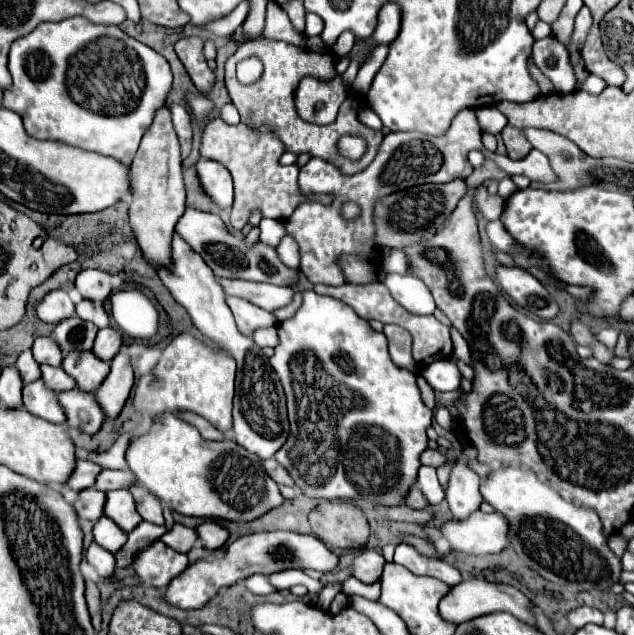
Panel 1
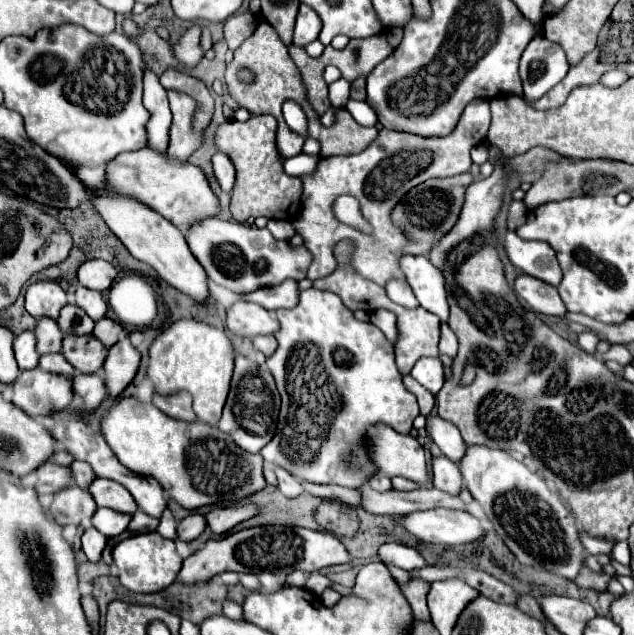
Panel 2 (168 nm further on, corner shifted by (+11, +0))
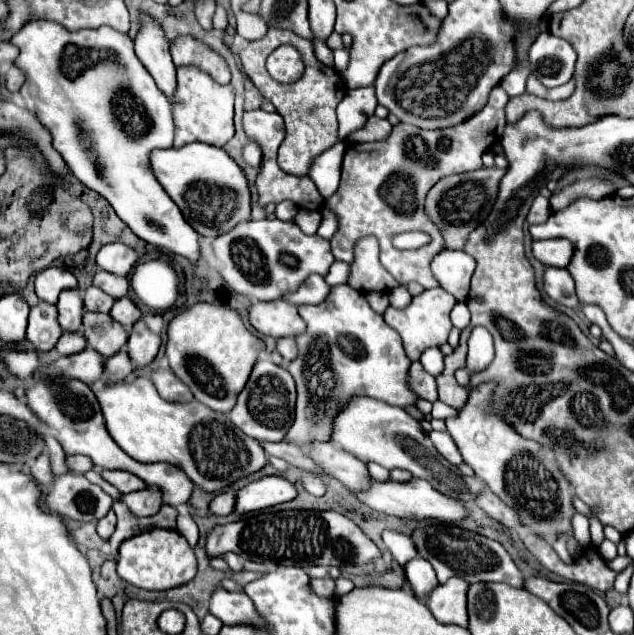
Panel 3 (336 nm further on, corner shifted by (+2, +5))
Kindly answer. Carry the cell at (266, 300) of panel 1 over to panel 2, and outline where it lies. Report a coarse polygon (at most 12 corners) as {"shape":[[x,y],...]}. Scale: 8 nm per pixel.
{"shape":[[288,279],[262,287],[240,299],[268,311],[292,309],[298,303],[298,283]]}

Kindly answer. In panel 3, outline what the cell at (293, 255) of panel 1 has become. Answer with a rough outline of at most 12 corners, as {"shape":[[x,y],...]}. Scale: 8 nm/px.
{"shape":[[323,210],[317,234],[331,240],[339,228],[339,220],[333,212]]}

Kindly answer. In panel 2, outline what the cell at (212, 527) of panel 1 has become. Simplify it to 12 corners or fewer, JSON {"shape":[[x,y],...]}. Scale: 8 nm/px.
{"shape":[[250,505],[214,509],[206,513],[212,533],[228,533],[240,521],[252,517]]}

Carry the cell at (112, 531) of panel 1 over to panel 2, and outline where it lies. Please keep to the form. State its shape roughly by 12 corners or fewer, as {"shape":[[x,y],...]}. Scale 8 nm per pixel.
{"shape":[[98,509],[92,525],[104,537],[120,535],[132,515]]}

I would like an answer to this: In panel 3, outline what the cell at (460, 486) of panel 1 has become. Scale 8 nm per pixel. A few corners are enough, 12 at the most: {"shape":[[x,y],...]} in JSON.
{"shape":[[429,432],[433,446],[445,460],[463,462],[453,438],[447,432]]}

